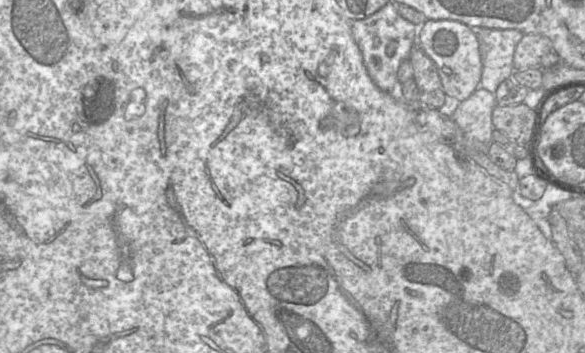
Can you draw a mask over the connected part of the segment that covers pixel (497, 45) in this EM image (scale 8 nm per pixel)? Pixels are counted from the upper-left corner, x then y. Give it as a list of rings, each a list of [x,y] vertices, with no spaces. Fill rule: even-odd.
[[[472,28],[479,41],[479,52],[482,62],[482,76],[480,87],[495,93],[502,81],[513,74],[513,58],[517,44],[523,37],[523,33],[515,29],[490,29]]]

